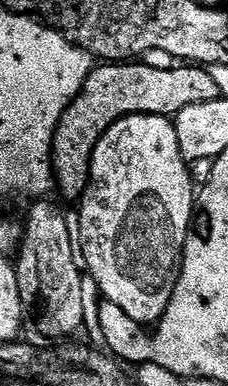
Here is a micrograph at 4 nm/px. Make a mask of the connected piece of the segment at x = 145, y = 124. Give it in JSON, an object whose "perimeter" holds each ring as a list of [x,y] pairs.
{"perimeter":[[[123,116],[116,121],[100,138],[96,150],[92,154],[90,163],[90,187],[82,195],[80,203],[77,205],[76,215],[78,217],[78,230],[76,233],[77,243],[80,245],[80,256],[84,261],[85,271],[96,282],[99,293],[105,299],[116,302],[128,318],[132,318],[135,325],[154,326],[161,320],[162,315],[168,310],[168,302],[176,290],[176,282],[182,273],[182,255],[186,249],[186,239],[192,231],[190,219],[196,216],[196,184],[190,181],[188,161],[180,154],[180,142],[176,142],[176,130],[174,121],[169,116]]]}

